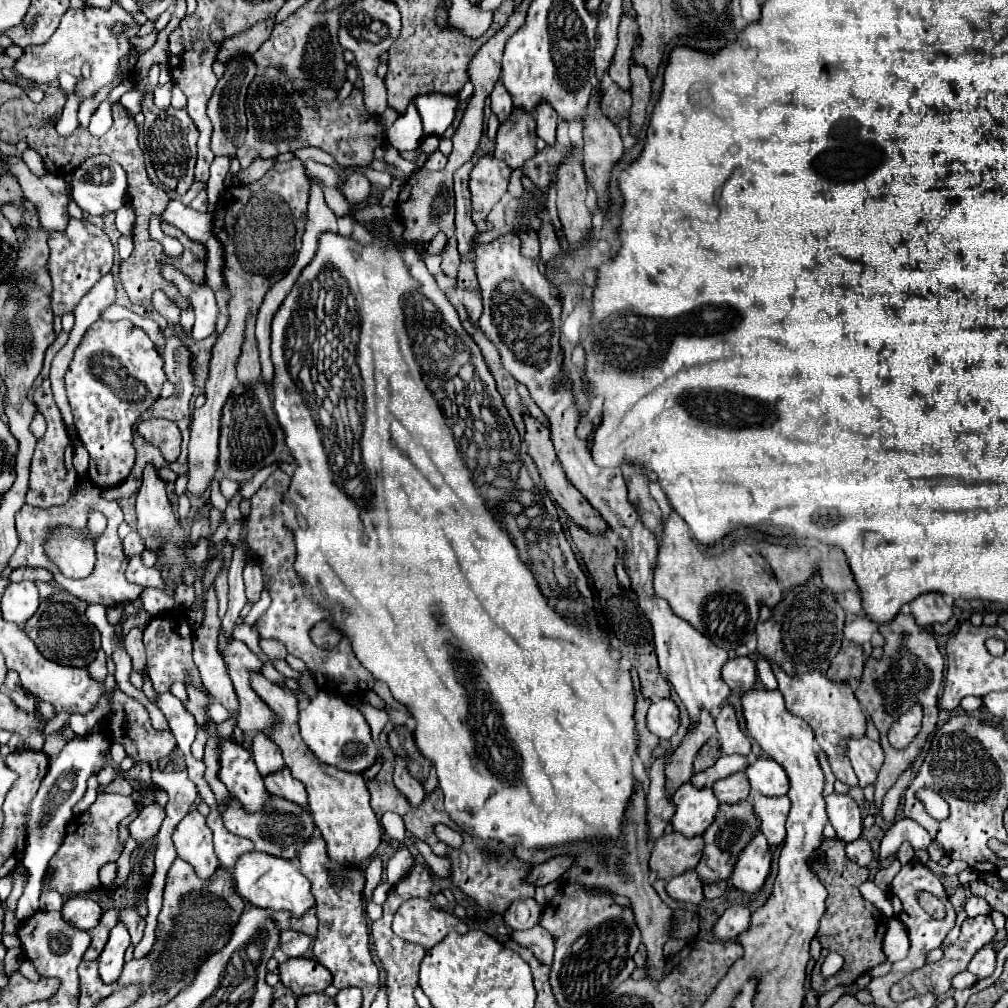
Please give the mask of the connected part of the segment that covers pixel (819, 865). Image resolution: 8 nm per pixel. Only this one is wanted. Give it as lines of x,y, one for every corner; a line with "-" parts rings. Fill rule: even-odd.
824,839
810,859
812,871
816,867
816,875
828,891
826,913
820,919
820,929
818,929
822,953
812,969
812,989
816,990
818,995
822,995
838,985
846,987
846,985
854,983
860,975
864,975
868,969
886,961
886,955
882,951
882,937
886,933
886,917
872,903
862,899
858,887
868,879
868,869
850,861
844,853
844,847
846,847
846,843
840,839
-
830,951
836,951
844,957
844,967
842,967
840,975
825,978
820,974
820,963

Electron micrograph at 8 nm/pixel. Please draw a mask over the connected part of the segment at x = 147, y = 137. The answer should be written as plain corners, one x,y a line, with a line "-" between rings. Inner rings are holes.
144,93
143,113
146,115
144,121
144,145
146,151
152,157
152,165
156,169
158,179
162,181
164,187
176,191
176,193
186,193
190,185
194,183
194,163
196,163
196,141
198,141
198,131
196,125
192,123
190,115
184,109
158,109
153,103
153,96

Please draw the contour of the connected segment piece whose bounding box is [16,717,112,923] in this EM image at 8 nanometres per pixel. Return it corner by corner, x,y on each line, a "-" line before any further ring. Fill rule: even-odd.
102,717
88,733
76,735
72,741
68,741
64,745
64,749
60,751
60,755
50,761
48,775
44,777
40,791
34,797
34,801
30,805
30,813
28,813
28,825
26,825
28,837
26,837
26,849
24,849
22,863
28,869
30,877
28,877
24,895
21,895
20,901
16,905
16,919
20,923
24,923
24,919
28,919
28,915
34,915
38,911
38,895
40,895
40,885
42,885
42,877
46,873
48,861
54,857
60,843
64,841
64,831
66,831
68,819
72,819
72,807
84,797
88,779
92,775
98,775
102,771
102,767
106,765
106,753
110,751
110,747
112,747
110,733
106,729
106,719

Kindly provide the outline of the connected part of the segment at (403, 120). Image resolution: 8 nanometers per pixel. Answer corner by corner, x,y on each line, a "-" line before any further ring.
410,105
390,127
386,133
386,139
390,145
394,145
398,151
414,151
420,147
424,137
422,131
422,119
414,105

